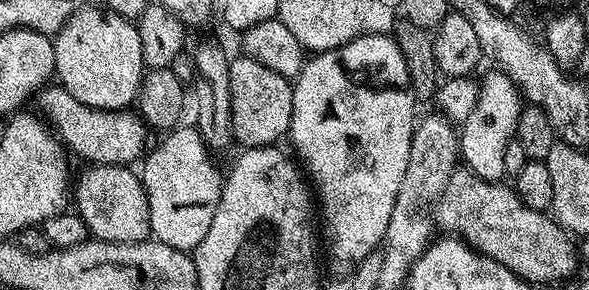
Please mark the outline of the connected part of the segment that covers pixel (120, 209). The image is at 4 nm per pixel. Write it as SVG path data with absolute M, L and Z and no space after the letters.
M93 165L90 170L75 181L75 211L87 223L90 234L111 243L150 240L149 204L140 176L123 165Z

